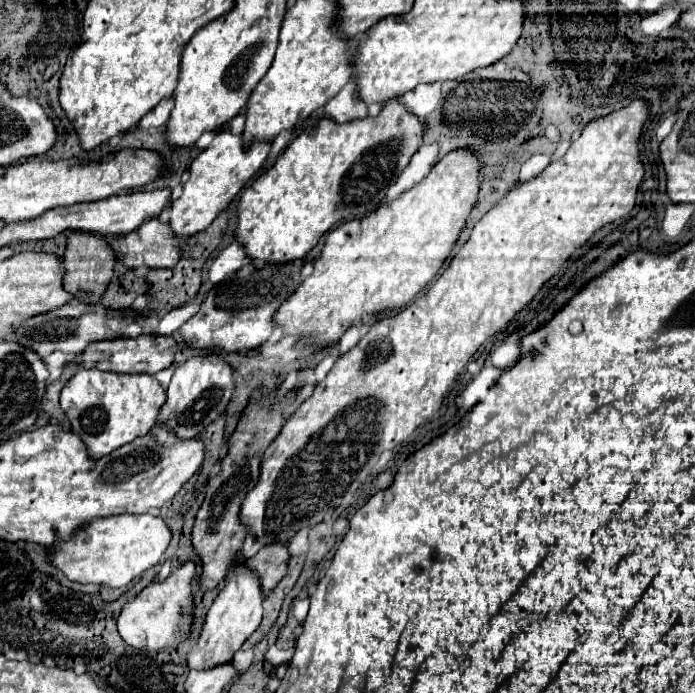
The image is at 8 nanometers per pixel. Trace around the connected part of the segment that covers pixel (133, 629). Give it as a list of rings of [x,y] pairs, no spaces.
[[[184,563],[164,583],[148,585],[134,601],[128,601],[118,617],[120,637],[134,649],[160,651],[164,647],[178,647],[188,639],[192,623],[192,577],[196,565]]]

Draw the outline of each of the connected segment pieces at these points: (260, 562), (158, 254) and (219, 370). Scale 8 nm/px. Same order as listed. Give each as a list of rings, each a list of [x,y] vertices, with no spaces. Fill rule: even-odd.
[[[270,545],[262,547],[254,557],[246,559],[248,569],[252,569],[260,577],[262,595],[268,597],[278,581],[286,575],[288,567],[288,549],[286,545]]]
[[[150,219],[142,223],[140,229],[120,235],[120,239],[108,239],[108,245],[114,249],[116,259],[128,269],[136,269],[140,265],[150,269],[168,269],[180,259],[180,247],[174,247],[172,239],[174,233],[168,223]]]
[[[196,355],[192,361],[186,361],[174,371],[166,389],[166,403],[160,409],[156,423],[166,423],[166,427],[174,431],[178,439],[192,439],[222,415],[222,409],[228,405],[234,393],[234,385],[234,369],[218,355]]]

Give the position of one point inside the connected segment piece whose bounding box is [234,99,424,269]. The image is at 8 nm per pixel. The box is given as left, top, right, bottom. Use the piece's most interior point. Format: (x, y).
(333, 172)

